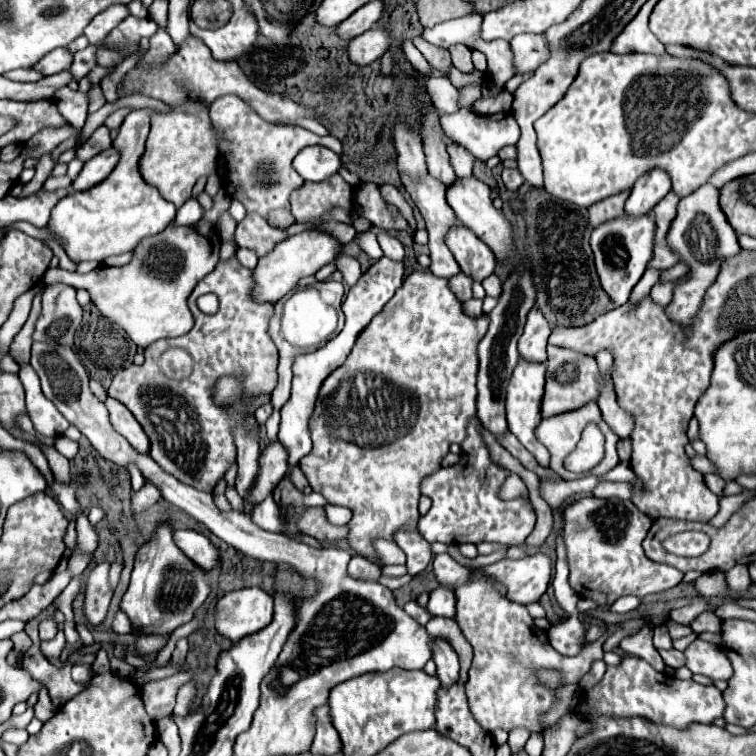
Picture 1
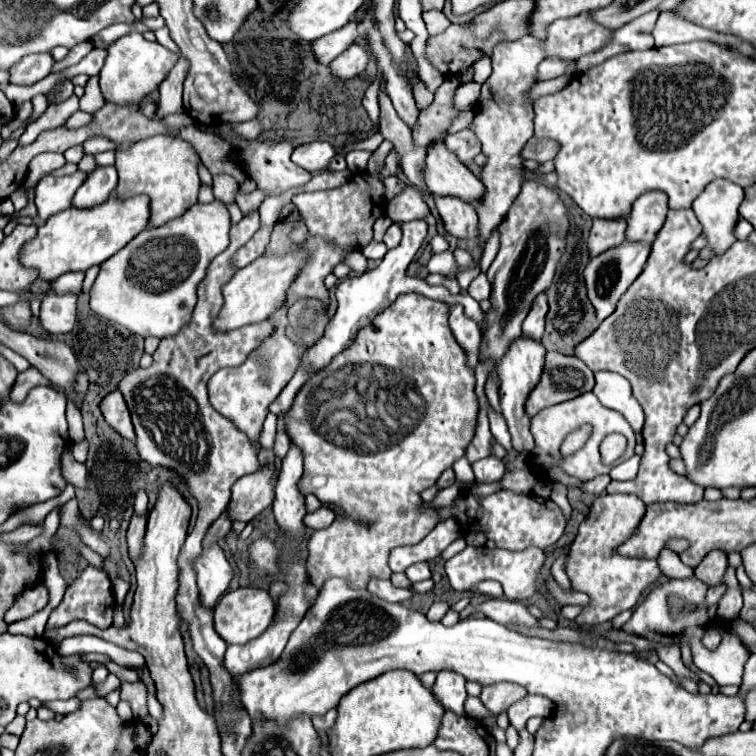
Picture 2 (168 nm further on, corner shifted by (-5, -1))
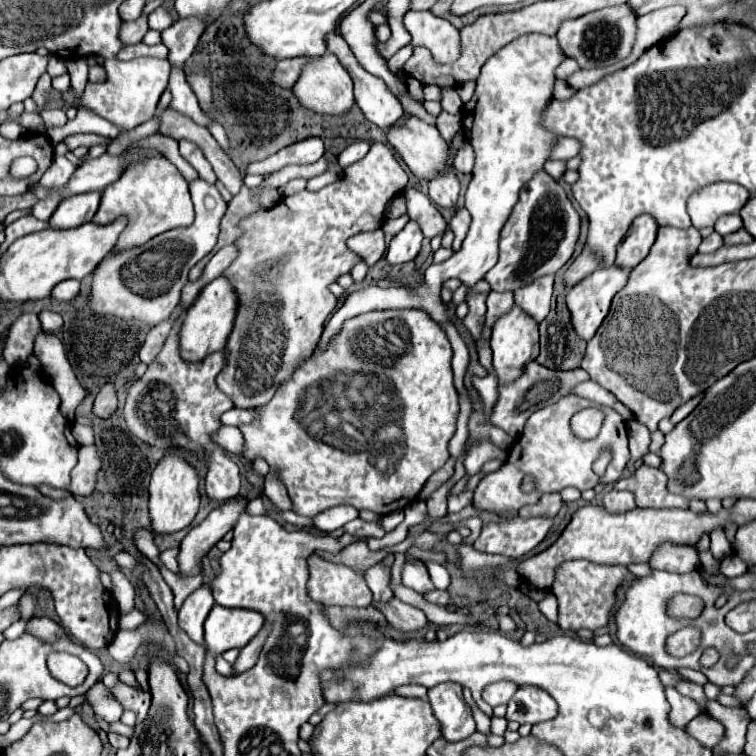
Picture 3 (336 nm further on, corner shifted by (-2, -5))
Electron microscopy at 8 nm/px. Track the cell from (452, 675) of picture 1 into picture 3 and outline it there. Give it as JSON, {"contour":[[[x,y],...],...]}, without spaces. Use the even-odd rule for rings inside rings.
{"contour":[[[438,684],[436,688],[430,688],[428,690],[428,700],[430,700],[430,706],[432,706],[434,716],[442,724],[442,736],[446,740],[458,742],[458,740],[464,740],[464,738],[468,738],[470,734],[476,732],[476,724],[474,724],[474,718],[472,718],[472,710],[464,702],[460,684]]]}

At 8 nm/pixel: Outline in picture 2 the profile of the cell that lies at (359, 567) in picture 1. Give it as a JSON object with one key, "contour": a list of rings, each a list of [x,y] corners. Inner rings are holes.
{"contour":[[[371,580],[367,590],[387,602],[405,602],[405,600],[411,600],[411,590],[401,590],[401,588],[395,588],[391,584],[391,580]]]}

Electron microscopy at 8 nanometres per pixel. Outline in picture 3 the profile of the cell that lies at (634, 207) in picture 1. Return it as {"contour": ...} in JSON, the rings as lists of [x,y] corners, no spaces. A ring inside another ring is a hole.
{"contour":[[[650,214],[638,216],[632,222],[626,238],[618,244],[616,264],[620,264],[622,268],[634,268],[636,264],[640,264],[648,256],[656,240],[656,232],[658,232],[658,226],[654,216]]]}

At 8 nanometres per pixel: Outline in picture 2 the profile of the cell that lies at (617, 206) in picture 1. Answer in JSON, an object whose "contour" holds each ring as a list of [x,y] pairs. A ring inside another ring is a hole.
{"contour":[[[625,218],[617,220],[593,220],[593,228],[589,234],[589,258],[599,256],[607,248],[615,248],[625,240]]]}

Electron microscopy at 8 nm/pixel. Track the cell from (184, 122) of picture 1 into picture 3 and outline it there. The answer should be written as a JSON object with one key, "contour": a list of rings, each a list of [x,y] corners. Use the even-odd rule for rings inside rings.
{"contour":[[[164,156],[128,160],[120,178],[102,192],[100,208],[92,220],[96,224],[108,224],[120,214],[128,216],[130,222],[128,222],[128,228],[120,234],[120,240],[114,250],[134,248],[162,232],[190,226],[194,220],[194,208],[190,200],[188,182],[182,178],[178,168]]]}

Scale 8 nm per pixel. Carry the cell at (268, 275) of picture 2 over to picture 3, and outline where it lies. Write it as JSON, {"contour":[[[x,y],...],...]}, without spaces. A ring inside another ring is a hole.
{"contour":[[[220,276],[220,278],[212,280],[208,286],[204,286],[202,292],[198,294],[196,302],[190,306],[190,310],[184,318],[182,330],[180,330],[180,346],[182,346],[184,360],[196,362],[196,360],[202,360],[206,354],[224,348],[224,344],[234,328],[236,314],[238,314],[238,296],[236,296],[232,282],[226,276]]]}

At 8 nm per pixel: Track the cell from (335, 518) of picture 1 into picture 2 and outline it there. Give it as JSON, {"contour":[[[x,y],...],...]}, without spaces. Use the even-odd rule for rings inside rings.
{"contour":[[[319,508],[319,510],[311,512],[309,516],[305,516],[303,522],[311,530],[321,530],[321,528],[329,528],[333,524],[333,520],[335,520],[335,514],[329,508]]]}

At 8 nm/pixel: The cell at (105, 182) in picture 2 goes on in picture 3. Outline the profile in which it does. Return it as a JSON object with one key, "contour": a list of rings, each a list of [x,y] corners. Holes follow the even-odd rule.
{"contour":[[[86,192],[86,194],[70,196],[62,200],[50,218],[52,228],[72,228],[92,220],[100,206],[100,198],[102,198],[102,192]]]}

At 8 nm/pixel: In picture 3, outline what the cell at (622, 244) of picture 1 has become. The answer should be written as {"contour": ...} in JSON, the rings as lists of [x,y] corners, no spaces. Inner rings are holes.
{"contour":[[[618,264],[612,266],[602,266],[596,268],[590,276],[586,276],[580,284],[572,286],[566,294],[566,304],[572,312],[572,324],[576,328],[576,334],[584,340],[590,340],[594,336],[594,332],[598,330],[598,326],[602,324],[602,320],[606,318],[608,310],[610,310],[610,302],[612,298],[626,286],[630,276],[630,268],[620,268]]]}

